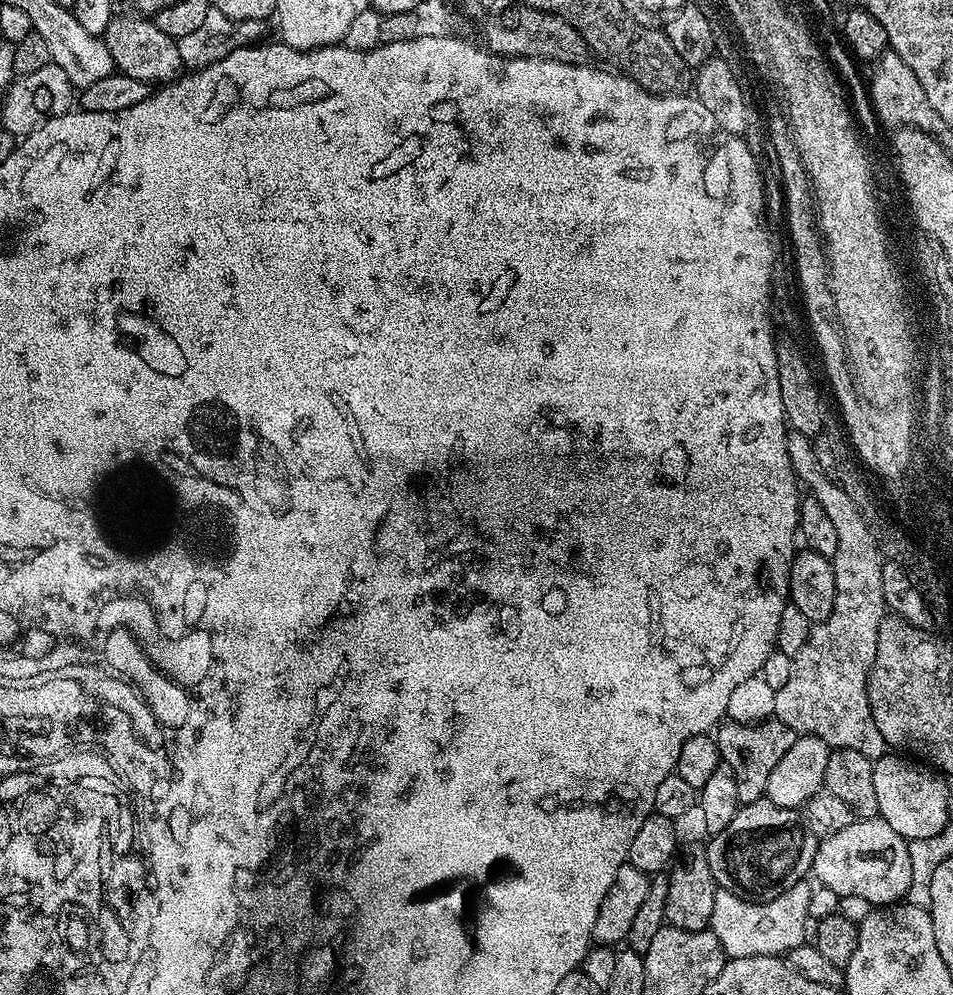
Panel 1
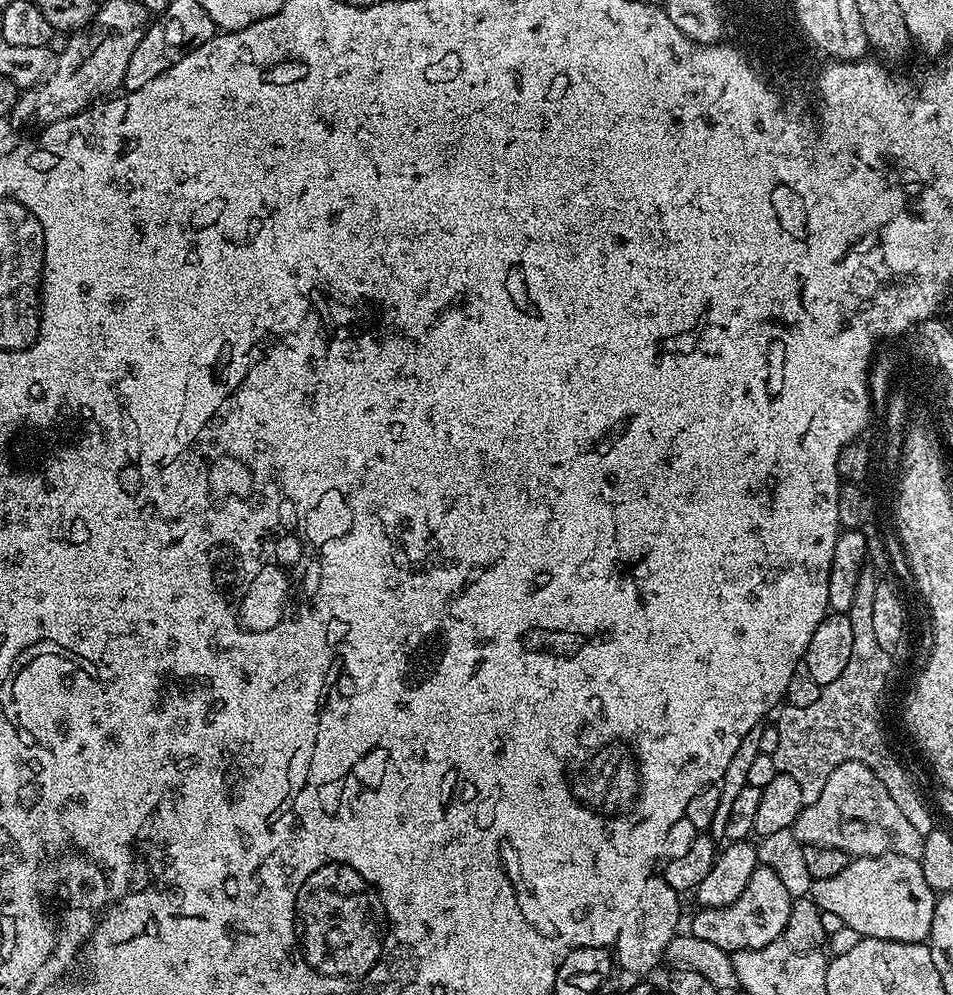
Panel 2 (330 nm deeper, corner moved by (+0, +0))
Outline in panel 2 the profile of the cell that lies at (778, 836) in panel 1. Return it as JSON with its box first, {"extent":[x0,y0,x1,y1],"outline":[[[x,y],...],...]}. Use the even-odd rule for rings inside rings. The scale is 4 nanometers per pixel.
{"extent":[691,866,793,954],"outline":[[[757,866],[750,882],[746,882],[746,890],[742,890],[740,897],[732,904],[728,904],[725,908],[699,909],[700,913],[692,920],[691,935],[702,938],[702,942],[720,946],[729,954],[749,952],[752,948],[775,944],[783,937],[793,899],[786,886],[782,886],[782,878],[778,878],[774,870]]]}

